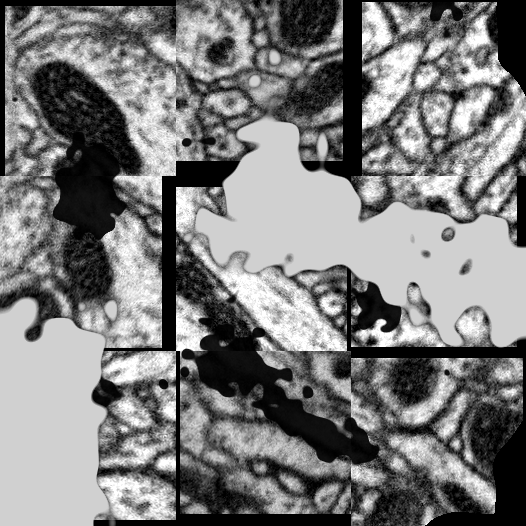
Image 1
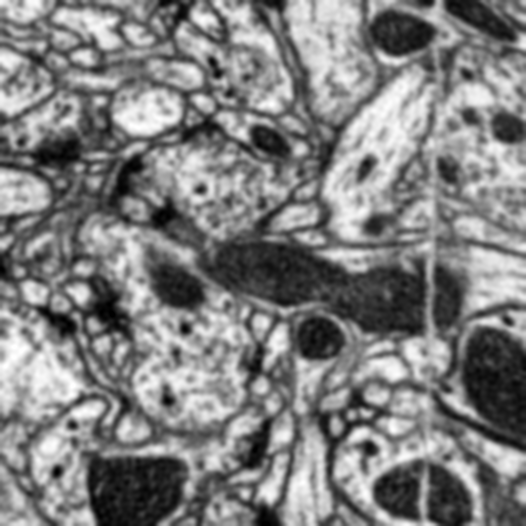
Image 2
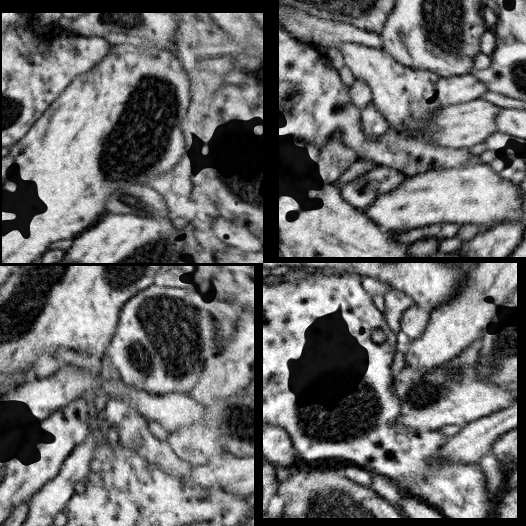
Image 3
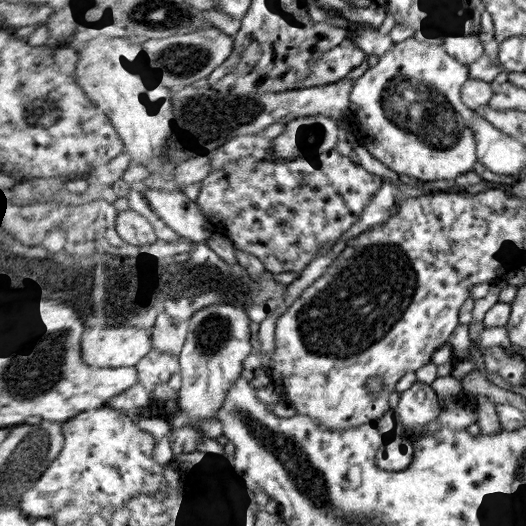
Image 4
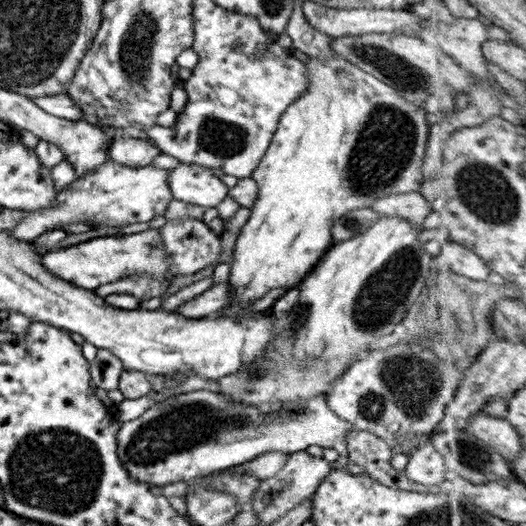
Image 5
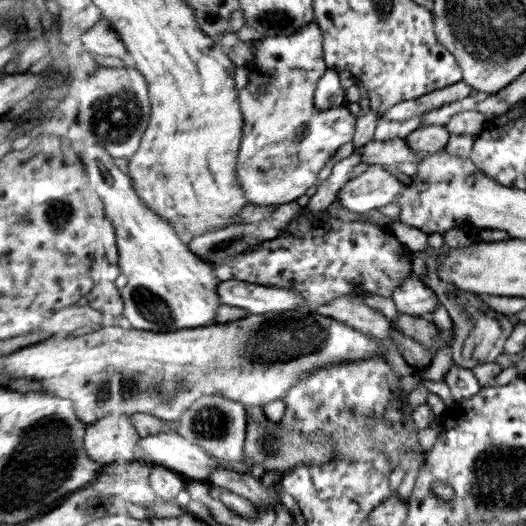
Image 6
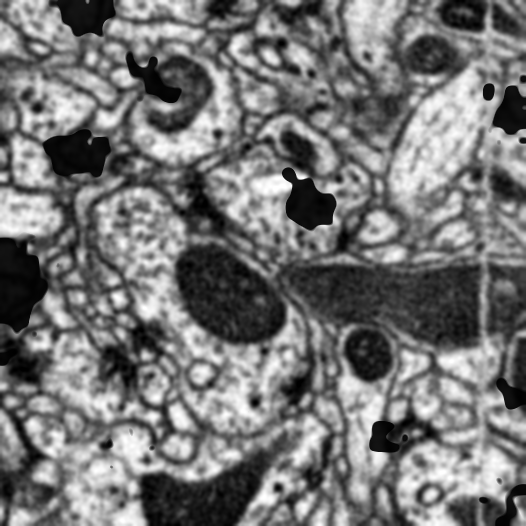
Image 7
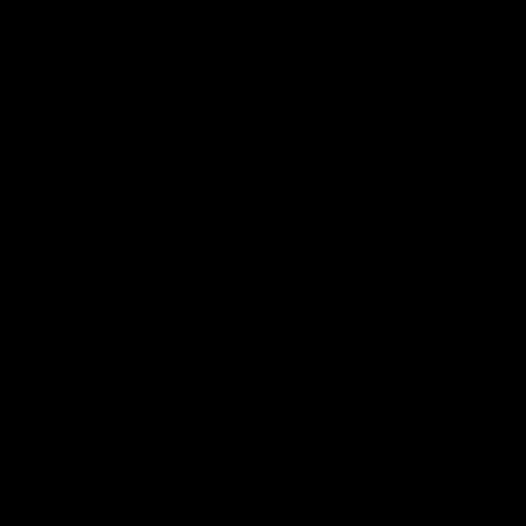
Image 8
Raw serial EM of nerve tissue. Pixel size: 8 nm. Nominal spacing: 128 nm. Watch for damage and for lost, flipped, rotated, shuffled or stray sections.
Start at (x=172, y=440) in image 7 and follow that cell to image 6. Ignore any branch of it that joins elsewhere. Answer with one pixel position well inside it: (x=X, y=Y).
(x=391, y=514)

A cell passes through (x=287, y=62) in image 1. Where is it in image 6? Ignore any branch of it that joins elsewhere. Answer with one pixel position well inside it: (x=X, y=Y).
(x=427, y=139)

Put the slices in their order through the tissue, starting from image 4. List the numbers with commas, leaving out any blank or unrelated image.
4, 7, 2, 6, 5, 3, 1

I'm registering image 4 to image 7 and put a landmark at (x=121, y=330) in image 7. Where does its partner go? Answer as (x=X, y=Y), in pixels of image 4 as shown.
(x=453, y=339)

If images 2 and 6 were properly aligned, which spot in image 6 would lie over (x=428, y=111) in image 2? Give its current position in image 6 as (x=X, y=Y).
(x=102, y=204)

